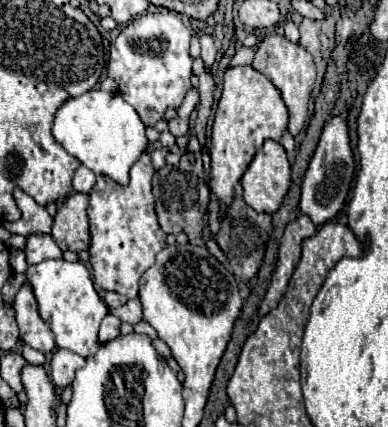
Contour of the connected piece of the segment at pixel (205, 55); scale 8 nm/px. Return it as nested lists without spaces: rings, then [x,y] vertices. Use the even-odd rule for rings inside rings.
[[[201,34],[199,40],[201,40],[201,58],[203,58],[205,66],[213,66],[215,56],[217,56],[217,46],[215,46],[213,38],[209,34]]]

